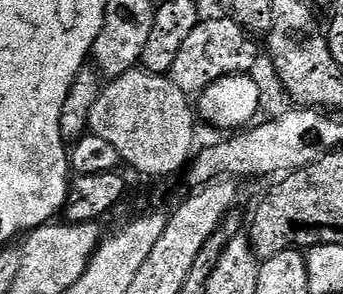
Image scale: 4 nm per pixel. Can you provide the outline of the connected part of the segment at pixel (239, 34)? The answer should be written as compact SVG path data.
M218 16L200 21L193 32L189 32L185 44L181 44L181 52L177 52L177 60L173 60L173 68L169 77L181 92L188 96L198 96L205 88L209 88L217 80L228 78L234 74L250 75L251 69L259 62L259 46L254 37L247 33L241 24L232 18Z

